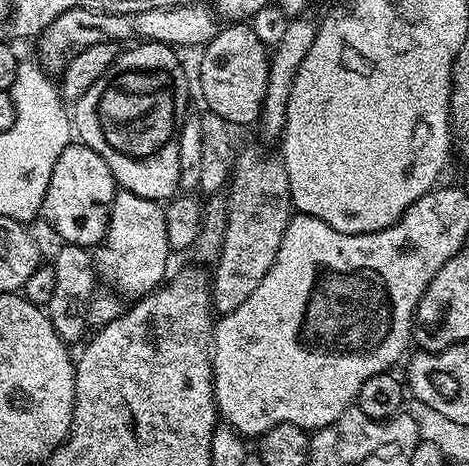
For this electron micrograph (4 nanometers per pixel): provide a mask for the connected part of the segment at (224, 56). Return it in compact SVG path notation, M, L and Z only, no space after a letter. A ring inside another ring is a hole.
M229 23L218 28L217 34L200 50L201 66L197 77L201 80L204 108L219 115L230 126L256 126L261 119L263 95L267 95L270 50L265 49L261 37L245 23Z

